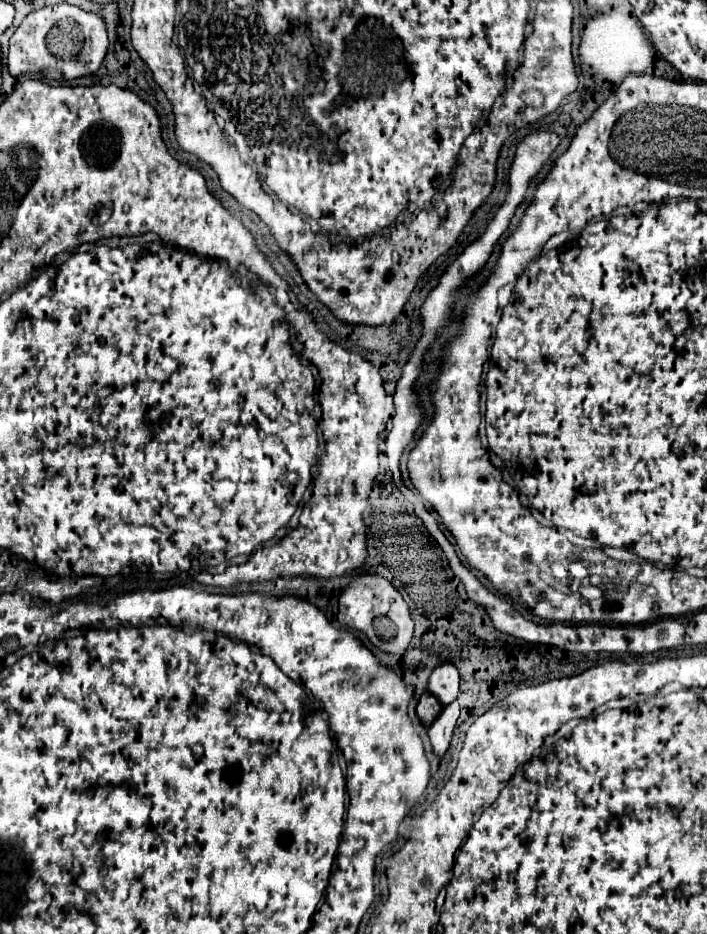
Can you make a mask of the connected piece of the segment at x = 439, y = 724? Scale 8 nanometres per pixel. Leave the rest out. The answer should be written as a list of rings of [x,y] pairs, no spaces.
[[[452,702],[452,704],[444,706],[442,714],[428,728],[428,736],[430,736],[430,742],[432,742],[434,754],[438,758],[442,758],[450,748],[450,740],[452,740],[452,732],[456,728],[456,722],[458,722],[458,714],[460,714],[458,702]]]

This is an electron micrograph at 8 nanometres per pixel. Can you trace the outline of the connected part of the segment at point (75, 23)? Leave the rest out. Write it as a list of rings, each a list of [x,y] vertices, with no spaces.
[[[56,4],[30,12],[10,38],[8,70],[12,76],[62,72],[64,82],[94,74],[108,50],[108,34],[102,18],[78,6]]]

